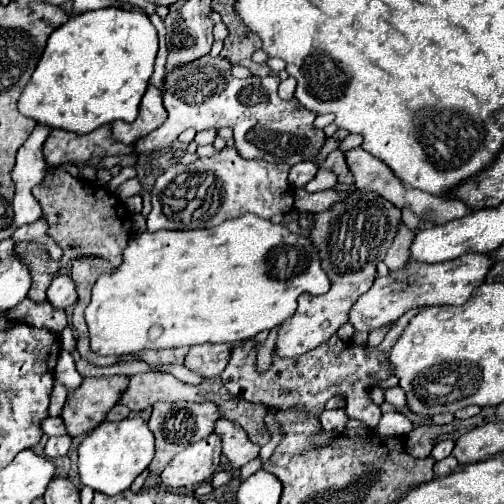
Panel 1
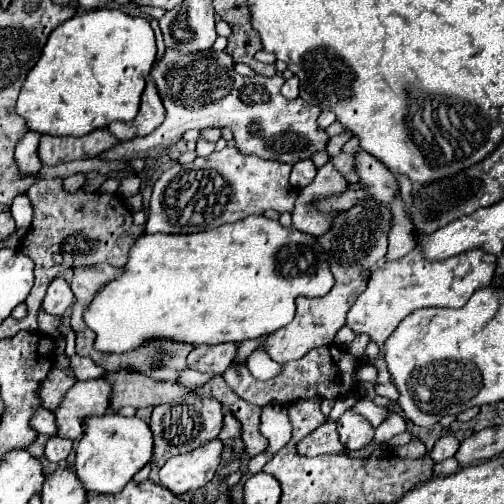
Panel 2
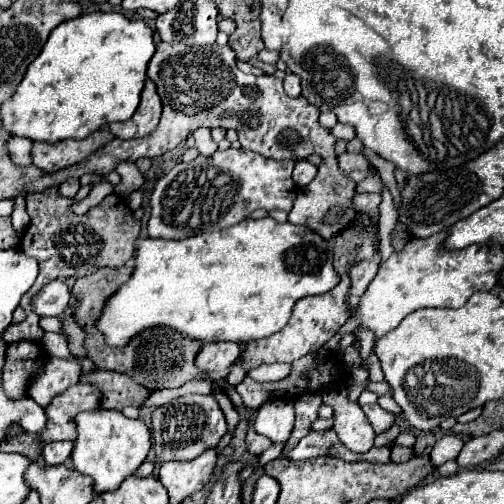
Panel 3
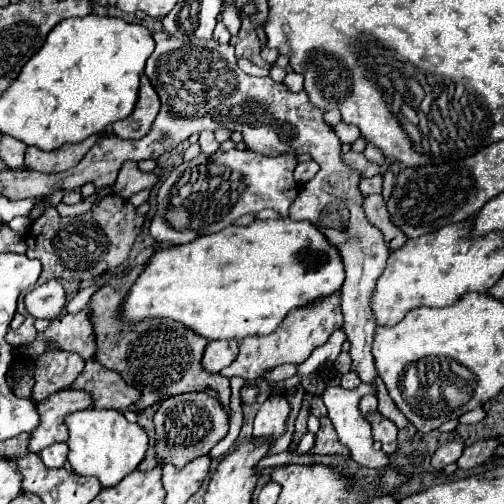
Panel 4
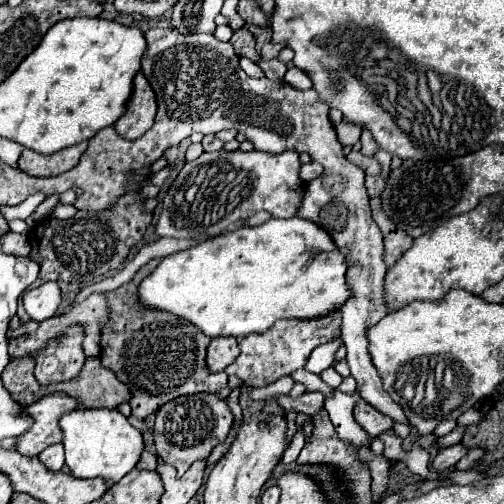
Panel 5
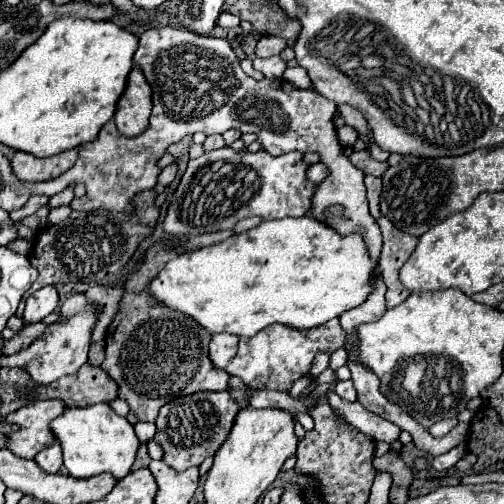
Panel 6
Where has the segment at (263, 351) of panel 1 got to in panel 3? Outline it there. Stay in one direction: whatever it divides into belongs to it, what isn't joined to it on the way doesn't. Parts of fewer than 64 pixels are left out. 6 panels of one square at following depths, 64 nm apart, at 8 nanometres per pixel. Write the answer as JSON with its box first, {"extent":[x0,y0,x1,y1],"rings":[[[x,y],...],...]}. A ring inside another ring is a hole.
{"extent":[250,364,292,382],"rings":[[[264,364],[250,372],[250,378],[258,382],[274,382],[284,380],[292,372],[292,364]]]}

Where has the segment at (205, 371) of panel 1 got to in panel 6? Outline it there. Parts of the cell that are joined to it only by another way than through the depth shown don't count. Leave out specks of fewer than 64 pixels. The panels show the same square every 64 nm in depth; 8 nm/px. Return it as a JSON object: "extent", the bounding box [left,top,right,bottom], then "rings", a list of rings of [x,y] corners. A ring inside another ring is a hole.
{"extent":[210,332,238,368],"rings":[[[220,332],[214,334],[210,340],[210,360],[216,364],[216,368],[226,368],[226,364],[236,356],[238,352],[238,336]]]}

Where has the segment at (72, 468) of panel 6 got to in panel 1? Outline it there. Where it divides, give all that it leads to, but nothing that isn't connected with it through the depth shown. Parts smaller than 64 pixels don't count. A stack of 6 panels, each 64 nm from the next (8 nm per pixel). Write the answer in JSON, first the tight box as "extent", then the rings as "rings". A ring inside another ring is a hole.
{"extent":[78,416,154,496],"rings":[[[134,416],[118,422],[104,420],[78,446],[80,482],[84,486],[90,486],[94,492],[116,496],[130,488],[134,478],[148,468],[152,458],[154,458],[154,436],[142,418]]]}

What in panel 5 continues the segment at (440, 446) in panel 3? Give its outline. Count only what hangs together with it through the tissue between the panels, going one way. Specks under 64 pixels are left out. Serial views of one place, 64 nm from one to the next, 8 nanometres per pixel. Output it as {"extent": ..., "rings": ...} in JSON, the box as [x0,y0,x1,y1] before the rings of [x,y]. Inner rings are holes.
{"extent":[432,444,468,472],"rings":[[[456,444],[456,446],[450,446],[450,448],[444,448],[438,452],[438,456],[434,458],[432,462],[432,468],[438,470],[438,472],[444,472],[448,468],[452,468],[460,458],[466,454],[468,450],[462,446],[462,444]]]}

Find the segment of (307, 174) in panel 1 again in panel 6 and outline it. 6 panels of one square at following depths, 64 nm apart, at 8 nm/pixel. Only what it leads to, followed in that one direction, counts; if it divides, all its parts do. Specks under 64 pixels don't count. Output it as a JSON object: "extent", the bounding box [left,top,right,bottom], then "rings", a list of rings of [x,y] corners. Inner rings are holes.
{"extent":[308,162,328,182],"rings":[[[322,162],[312,164],[312,166],[308,168],[308,178],[314,180],[314,182],[322,182],[326,176],[328,176],[328,168],[326,168]]]}

